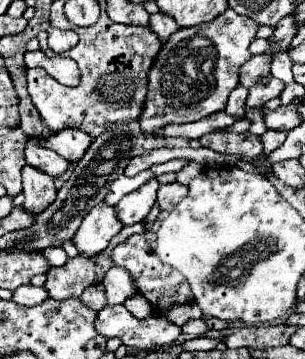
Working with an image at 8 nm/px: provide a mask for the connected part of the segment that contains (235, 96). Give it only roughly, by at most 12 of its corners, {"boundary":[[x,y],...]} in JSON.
{"boundary":[[236,86],[230,92],[228,114],[238,114],[248,96],[248,88]]}

